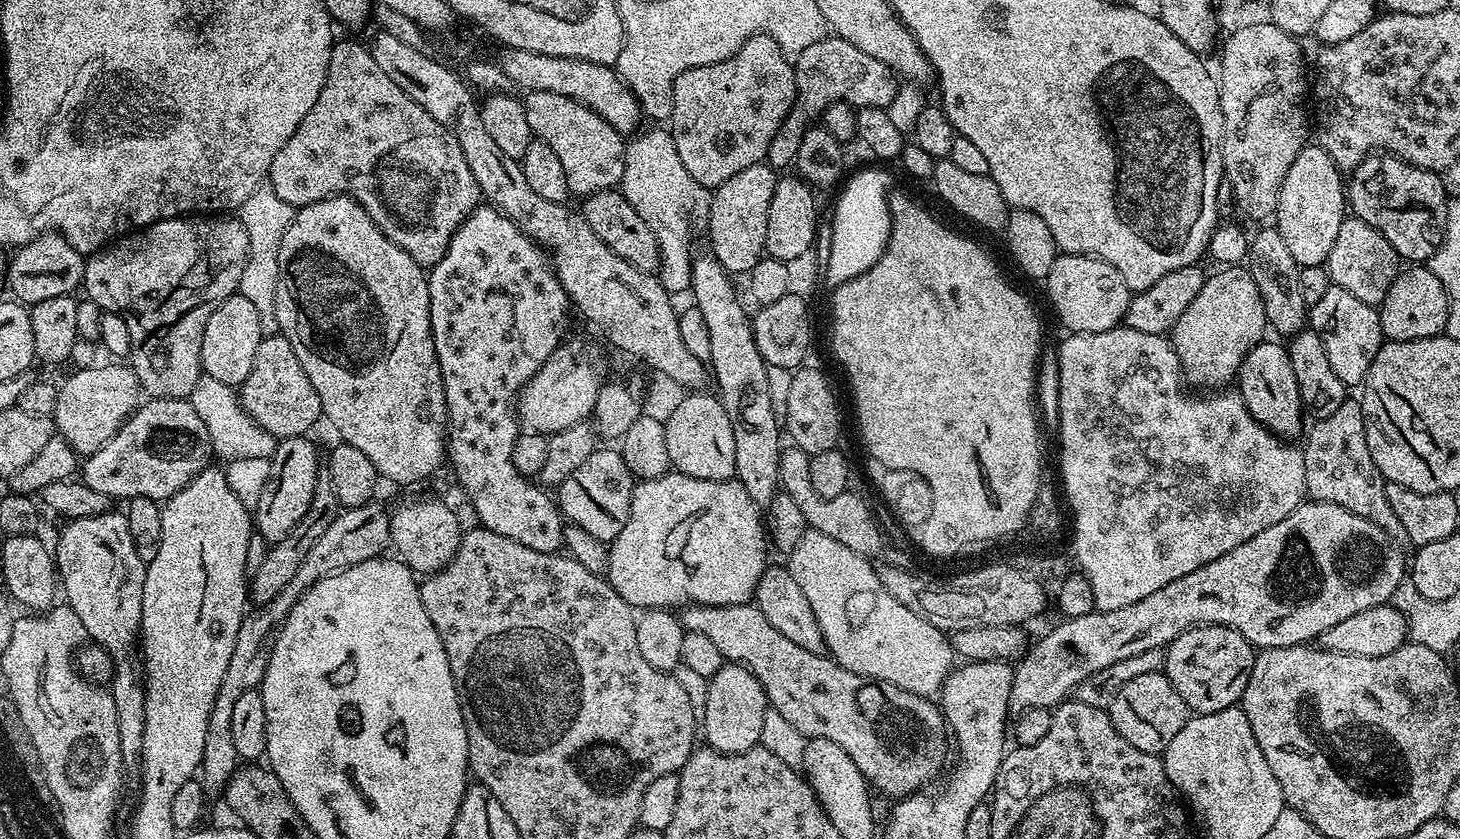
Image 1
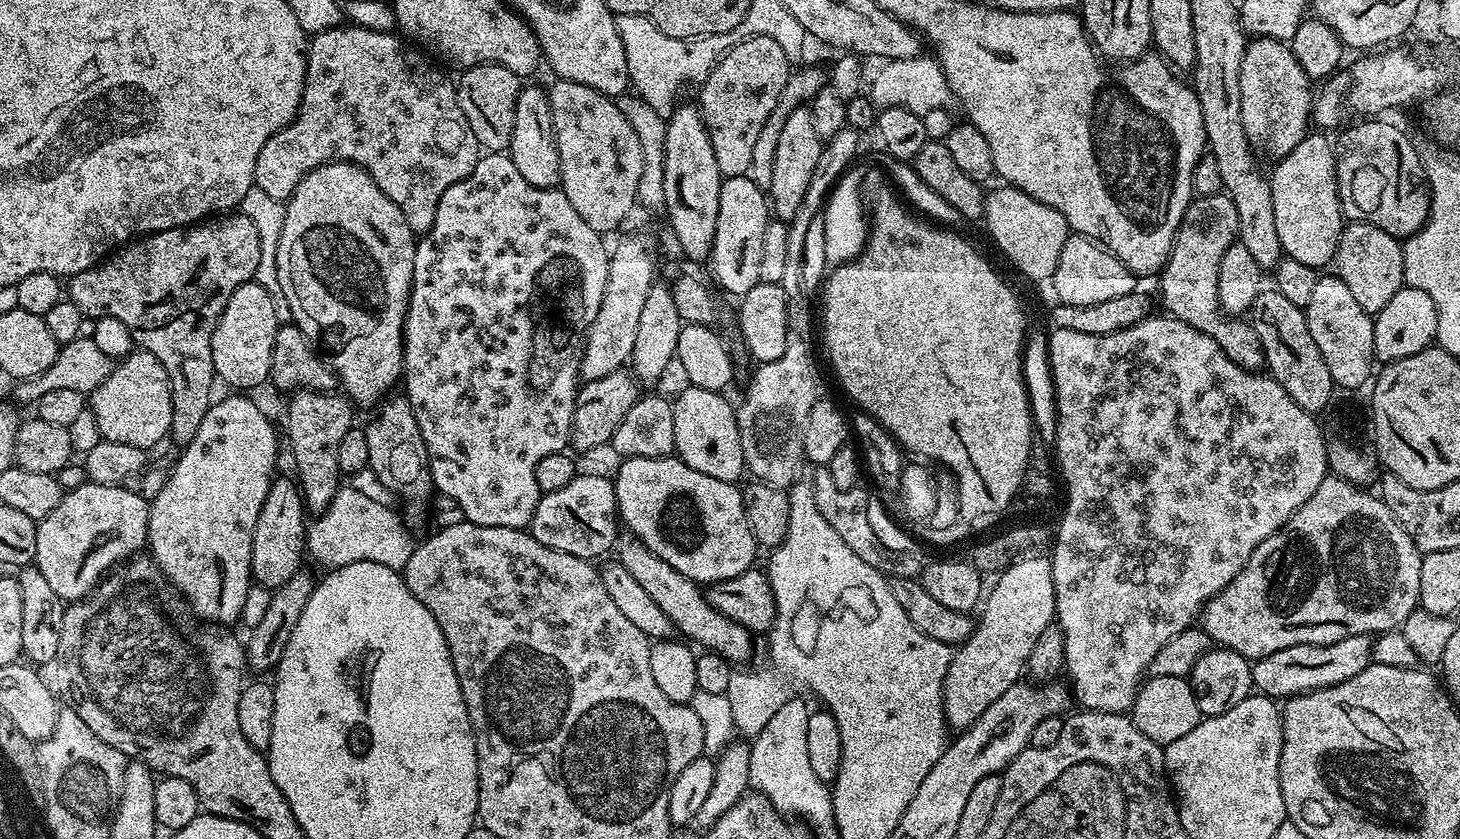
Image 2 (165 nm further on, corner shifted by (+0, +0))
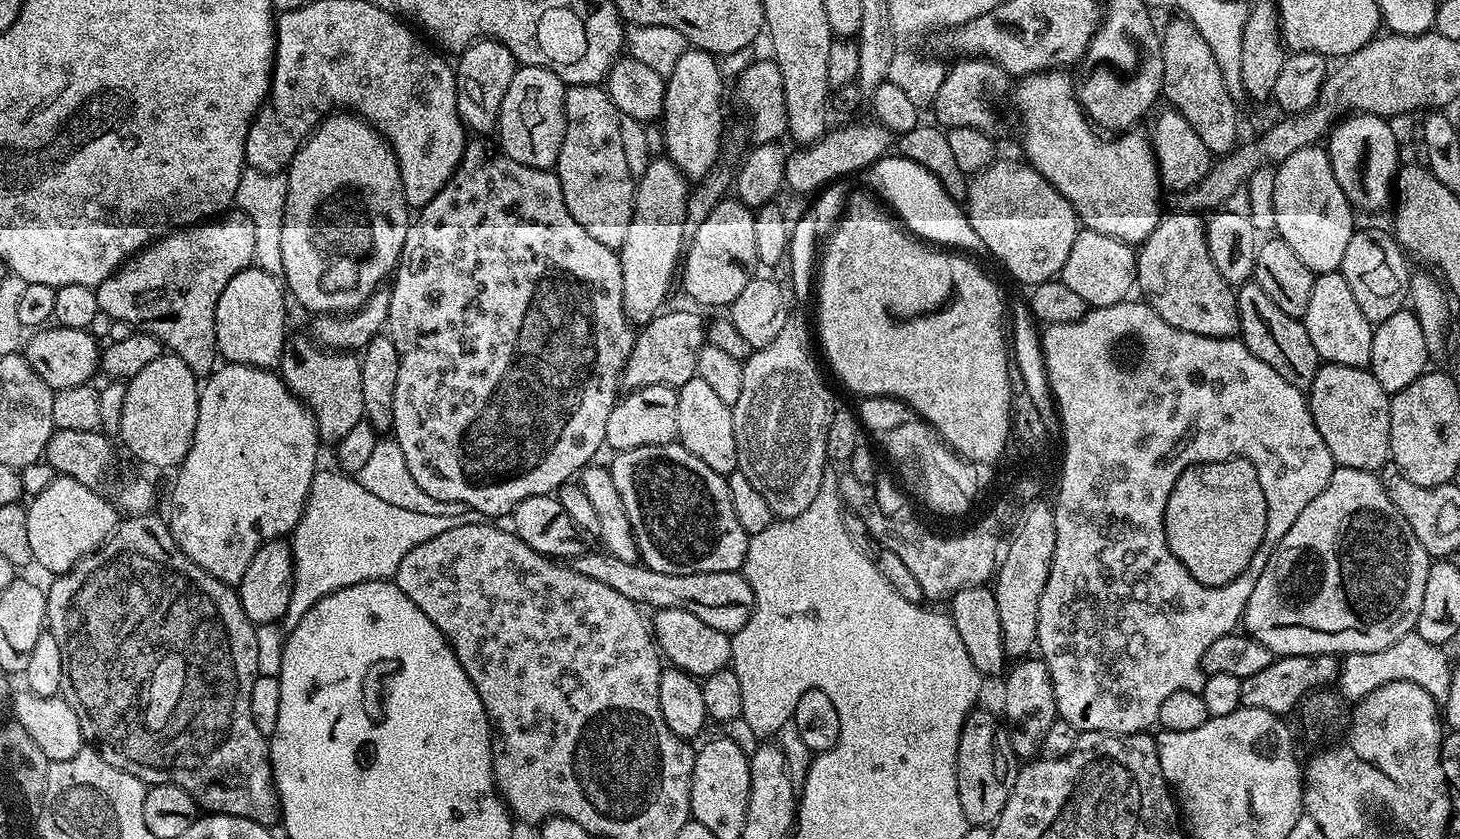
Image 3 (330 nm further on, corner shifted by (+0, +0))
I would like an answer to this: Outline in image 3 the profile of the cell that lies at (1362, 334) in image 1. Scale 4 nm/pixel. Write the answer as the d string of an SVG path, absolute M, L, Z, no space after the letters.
M1338 270L1321 272L1316 276L1314 290L1310 294L1310 306L1306 306L1306 314L1302 319L1306 334L1310 334L1310 342L1314 342L1314 350L1318 350L1323 363L1365 369L1369 367L1374 326L1366 314L1362 314L1350 285Z

